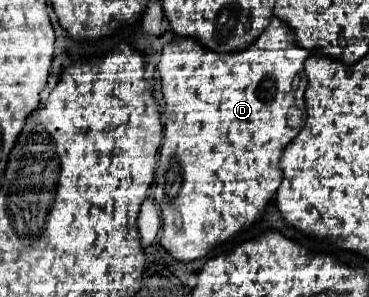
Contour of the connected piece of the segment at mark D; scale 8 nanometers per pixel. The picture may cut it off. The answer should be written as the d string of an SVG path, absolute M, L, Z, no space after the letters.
M271 17L269 25L265 27L265 31L247 47L235 53L217 53L211 51L207 47L203 47L197 39L193 37L175 37L169 43L165 43L163 51L161 51L161 61L159 61L159 77L161 77L161 91L163 91L163 101L165 101L165 111L163 111L163 143L161 143L161 151L159 151L159 163L157 163L157 171L155 171L155 201L161 209L161 217L163 217L163 233L161 233L161 245L179 261L193 261L199 257L205 257L207 251L223 241L229 241L237 231L253 225L257 219L261 219L265 205L269 203L271 195L277 191L283 173L277 167L279 157L285 149L285 145L289 141L295 139L295 135L299 133L299 127L289 127L287 125L287 113L289 107L297 105L299 109L305 109L305 89L307 89L307 75L303 69L305 59L309 57L309 51L303 51L303 47L299 47L293 39L291 39L291 31L287 31L287 27L283 27L283 23L279 23L279 19Z

